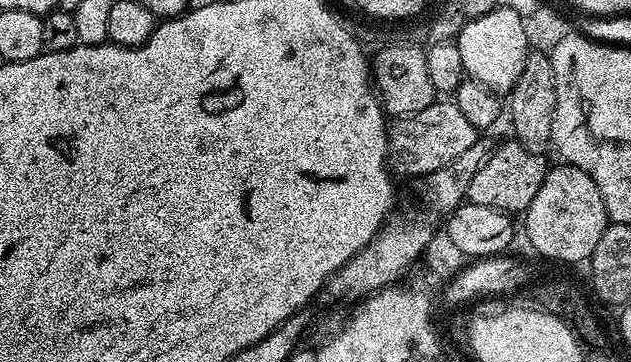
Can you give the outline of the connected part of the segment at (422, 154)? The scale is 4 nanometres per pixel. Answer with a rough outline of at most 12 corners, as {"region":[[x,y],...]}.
{"region":[[437,101],[390,127],[416,177],[478,142],[455,102]]}

